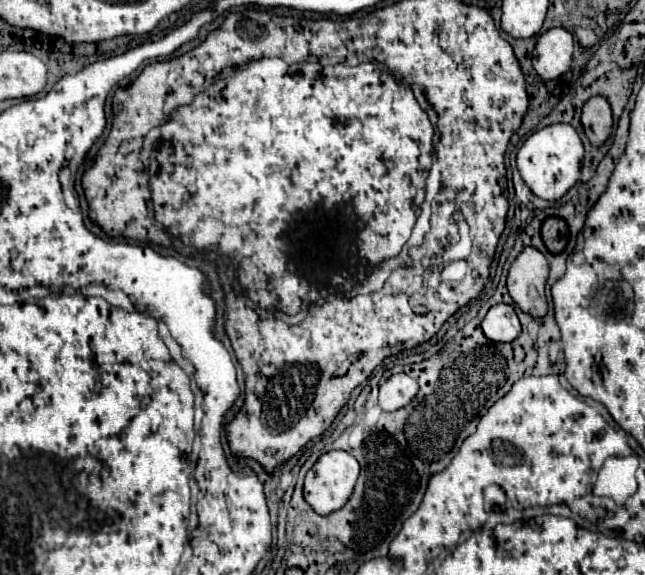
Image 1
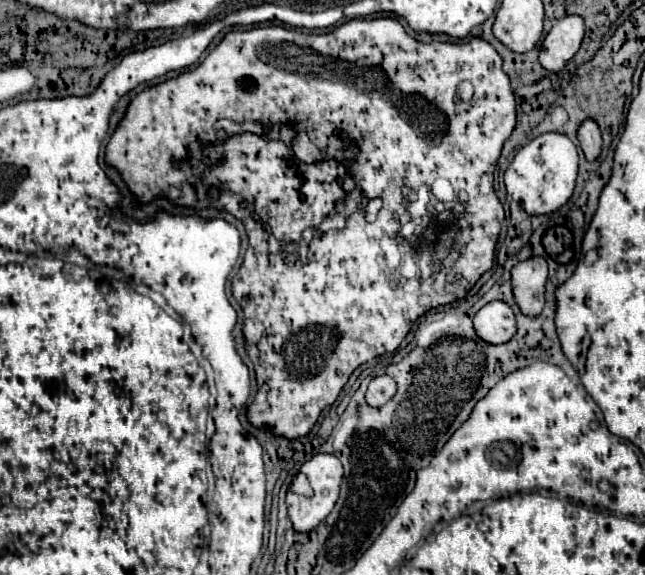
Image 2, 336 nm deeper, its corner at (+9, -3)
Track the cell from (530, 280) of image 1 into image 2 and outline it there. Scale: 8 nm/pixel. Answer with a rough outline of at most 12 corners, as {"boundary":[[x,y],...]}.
{"boundary":[[530,257],[512,269],[520,311],[536,317],[544,309],[548,265]]}

